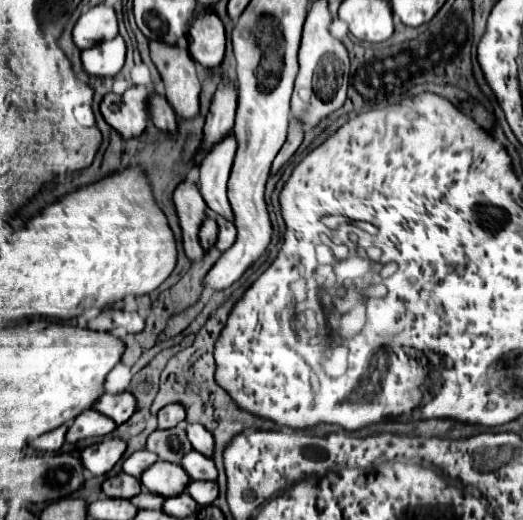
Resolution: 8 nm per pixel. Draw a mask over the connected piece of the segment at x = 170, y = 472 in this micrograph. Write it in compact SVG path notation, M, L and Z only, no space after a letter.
M167 461L153 463L141 475L141 485L163 497L173 497L177 493L183 493L187 483L189 483L189 475L185 475L183 467Z

